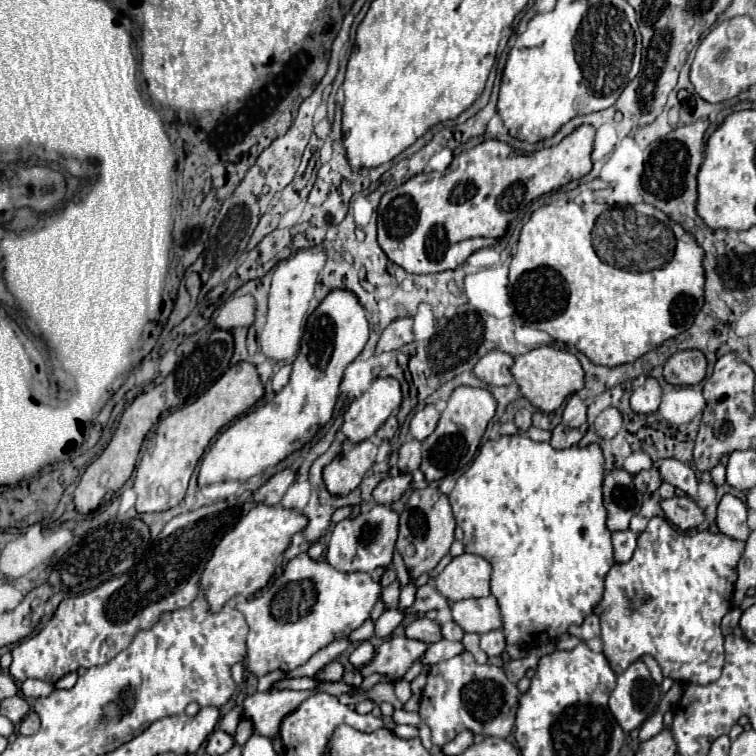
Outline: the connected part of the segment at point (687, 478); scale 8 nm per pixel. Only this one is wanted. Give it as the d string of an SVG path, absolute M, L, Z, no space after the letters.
M666 458L666 460L662 460L658 470L660 470L660 476L664 482L670 482L672 486L684 490L688 496L696 498L698 482L696 482L696 474L690 468L690 464L684 464L676 458Z

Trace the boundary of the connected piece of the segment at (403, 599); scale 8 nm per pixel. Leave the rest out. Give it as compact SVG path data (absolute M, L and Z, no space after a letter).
M408 584L408 586L402 588L402 594L400 594L400 606L398 606L400 610L412 606L412 602L414 602L414 592L416 592L416 586L414 586L414 584Z

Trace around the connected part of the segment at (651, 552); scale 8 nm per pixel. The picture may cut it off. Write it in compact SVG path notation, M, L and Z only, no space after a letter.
M652 518L648 528L638 536L634 556L626 564L614 564L606 576L604 598L598 604L602 622L604 654L616 674L624 672L628 664L636 662L644 654L650 654L662 668L664 676L686 684L710 684L720 678L724 666L724 636L720 630L722 618L728 614L734 582L736 564L744 552L744 542L732 540L724 534L712 534L708 530L682 534L672 528L666 518Z

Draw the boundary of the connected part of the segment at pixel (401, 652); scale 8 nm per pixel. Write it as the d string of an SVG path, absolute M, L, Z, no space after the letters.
M402 634L390 636L376 650L376 656L372 658L372 662L360 668L360 674L366 678L374 672L380 672L394 678L402 678L404 672L414 664L414 660L426 652L426 648L428 646L420 640L412 640Z

